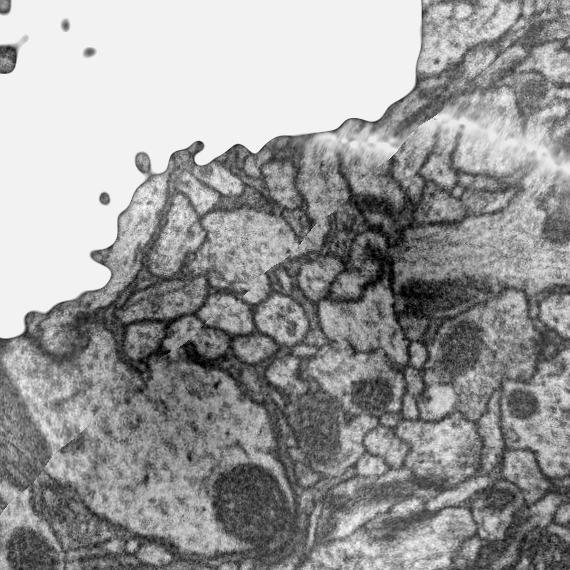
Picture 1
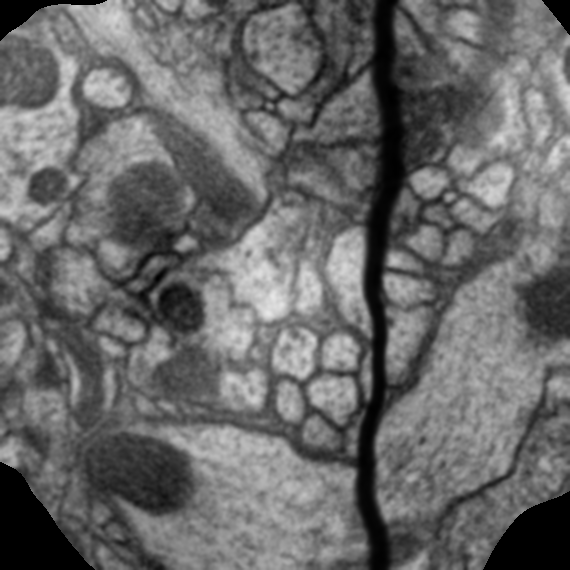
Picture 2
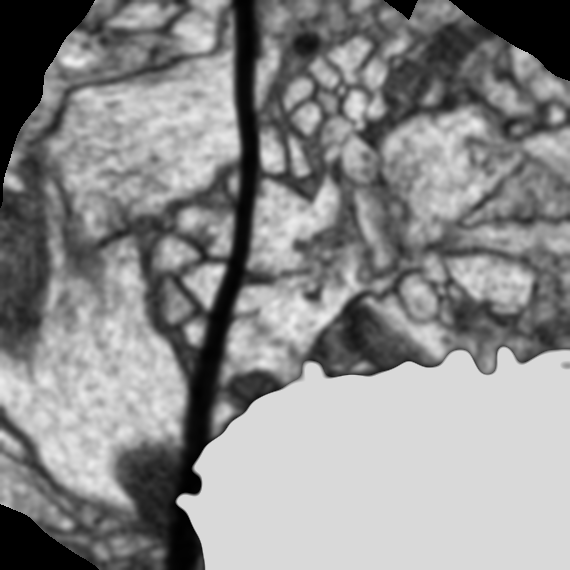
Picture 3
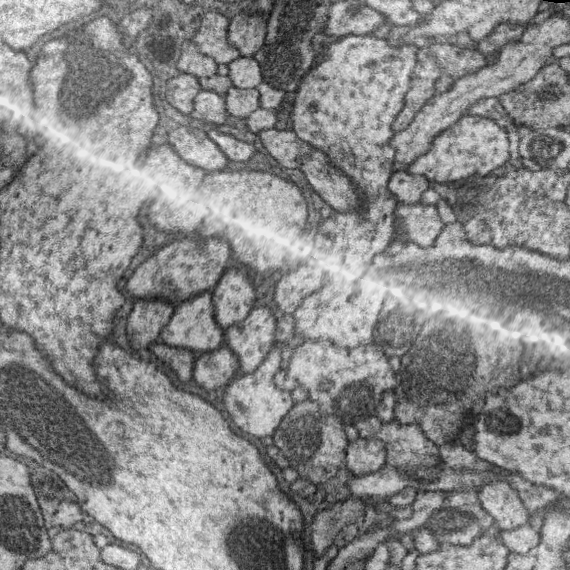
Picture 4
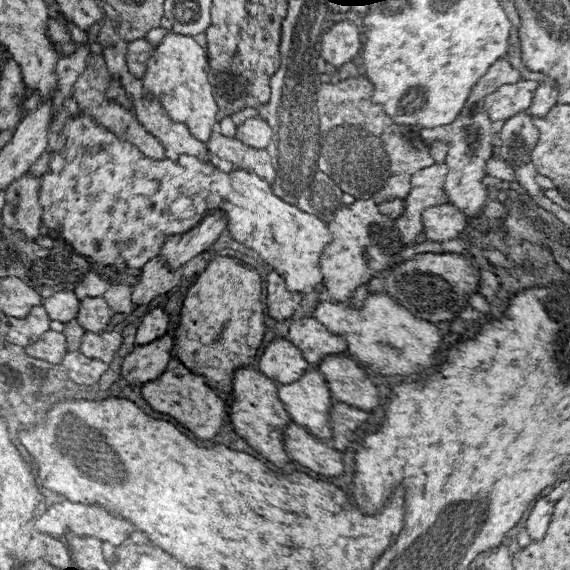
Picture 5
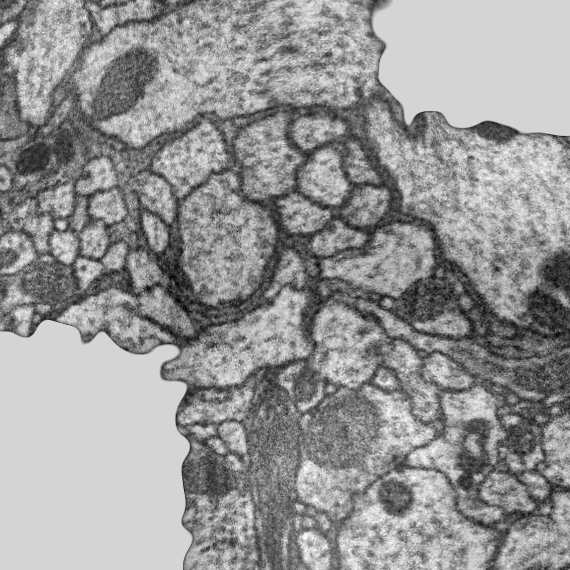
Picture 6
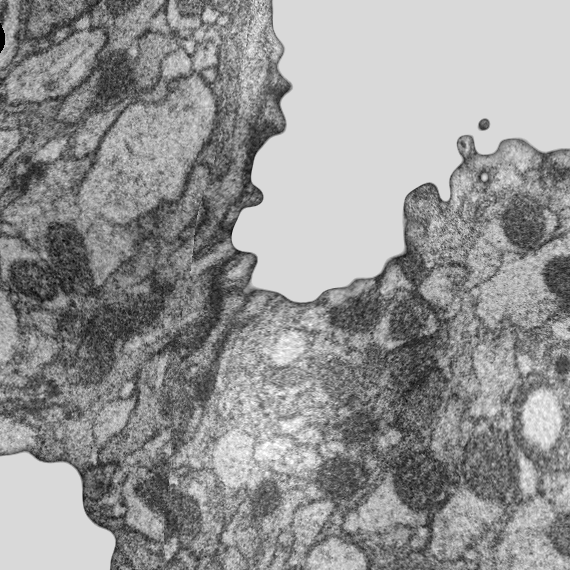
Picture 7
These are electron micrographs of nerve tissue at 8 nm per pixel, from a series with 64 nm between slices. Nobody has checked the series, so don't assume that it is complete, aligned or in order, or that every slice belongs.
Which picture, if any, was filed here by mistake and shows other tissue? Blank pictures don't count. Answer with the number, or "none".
7

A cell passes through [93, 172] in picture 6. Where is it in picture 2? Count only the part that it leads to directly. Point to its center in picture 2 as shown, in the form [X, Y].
[458, 246]

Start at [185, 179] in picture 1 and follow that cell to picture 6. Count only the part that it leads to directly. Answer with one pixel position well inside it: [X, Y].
[154, 195]

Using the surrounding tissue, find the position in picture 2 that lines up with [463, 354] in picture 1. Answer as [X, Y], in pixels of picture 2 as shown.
[138, 197]

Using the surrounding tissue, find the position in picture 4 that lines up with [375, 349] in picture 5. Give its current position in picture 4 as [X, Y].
[245, 395]

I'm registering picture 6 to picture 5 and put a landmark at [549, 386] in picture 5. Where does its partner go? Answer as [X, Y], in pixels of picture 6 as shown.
[530, 233]

